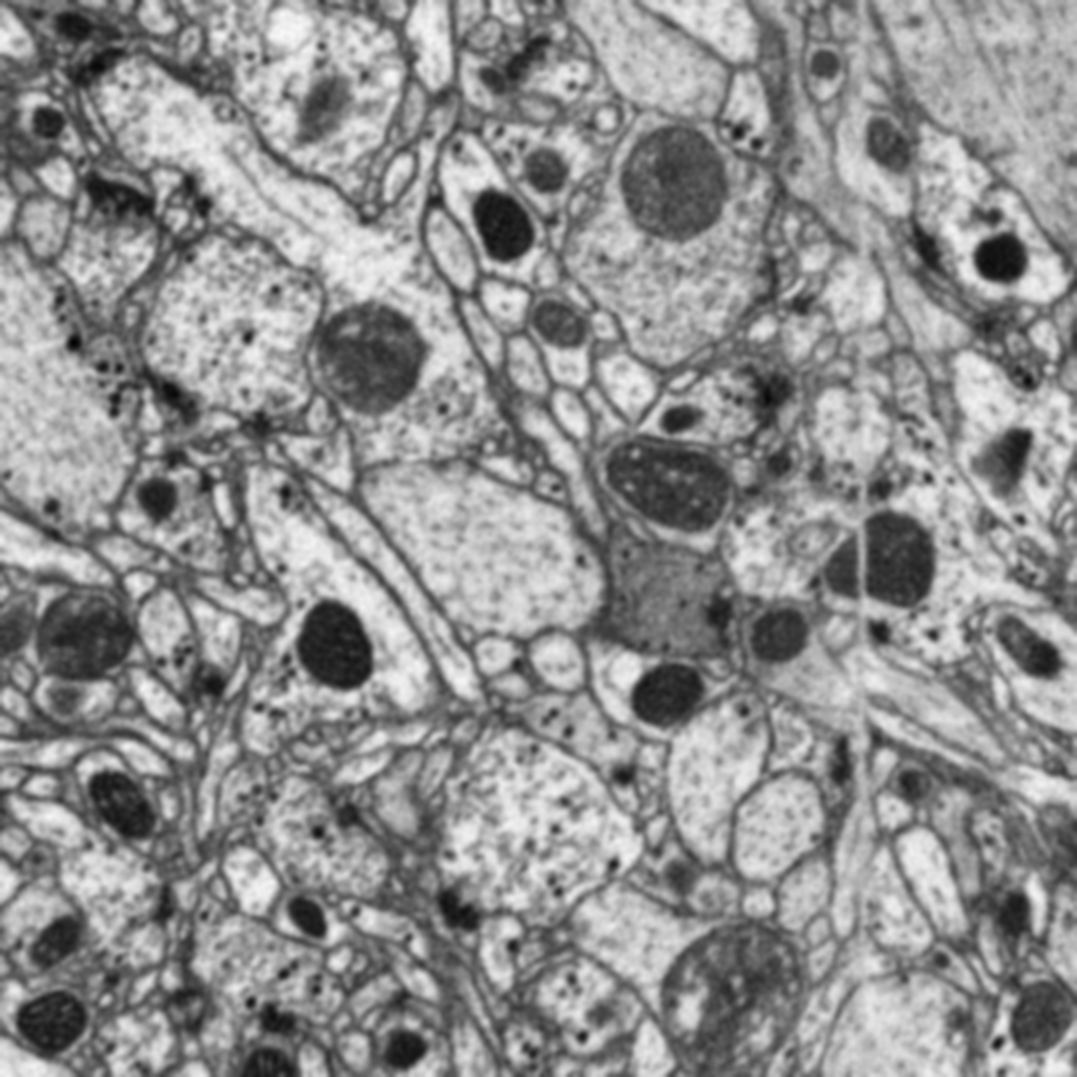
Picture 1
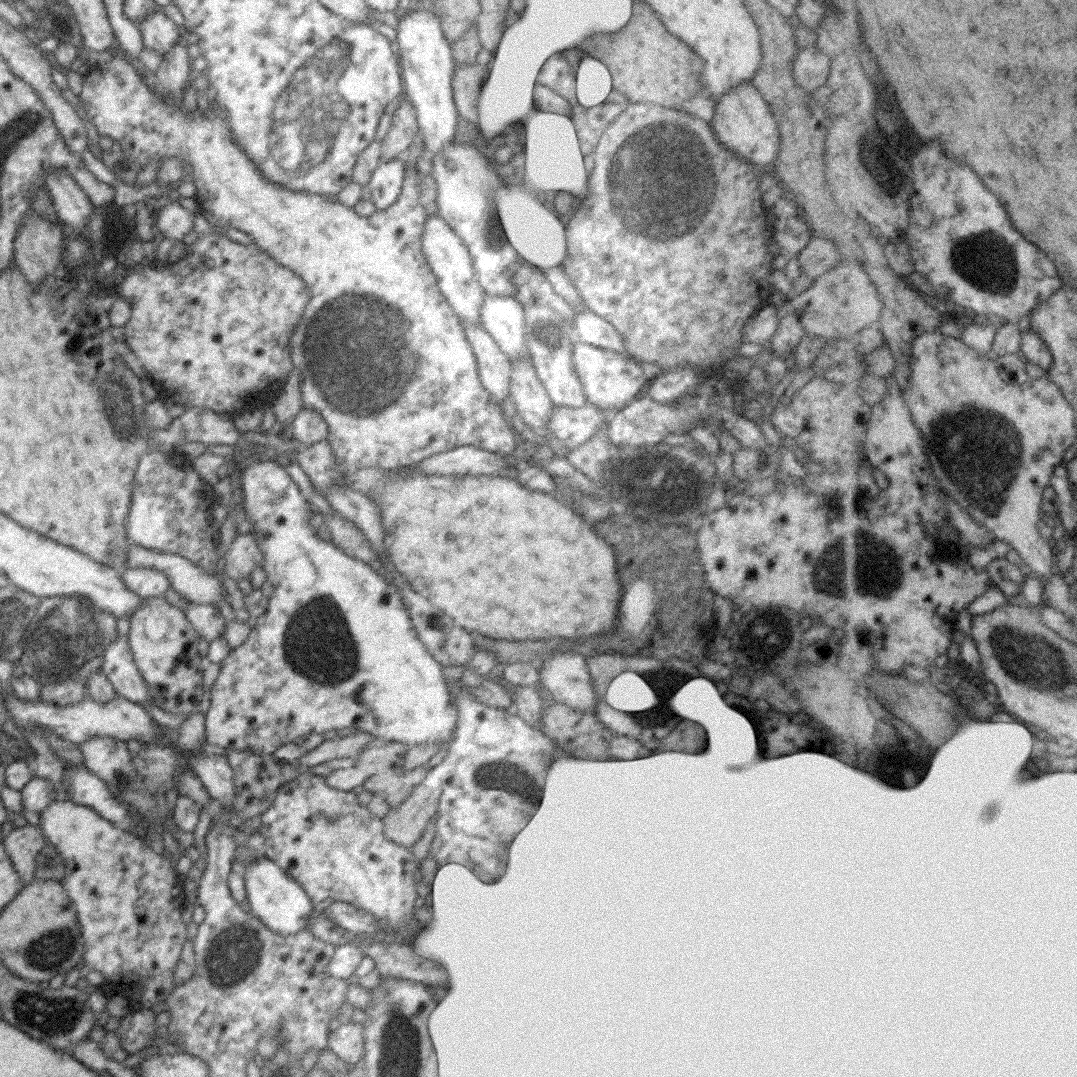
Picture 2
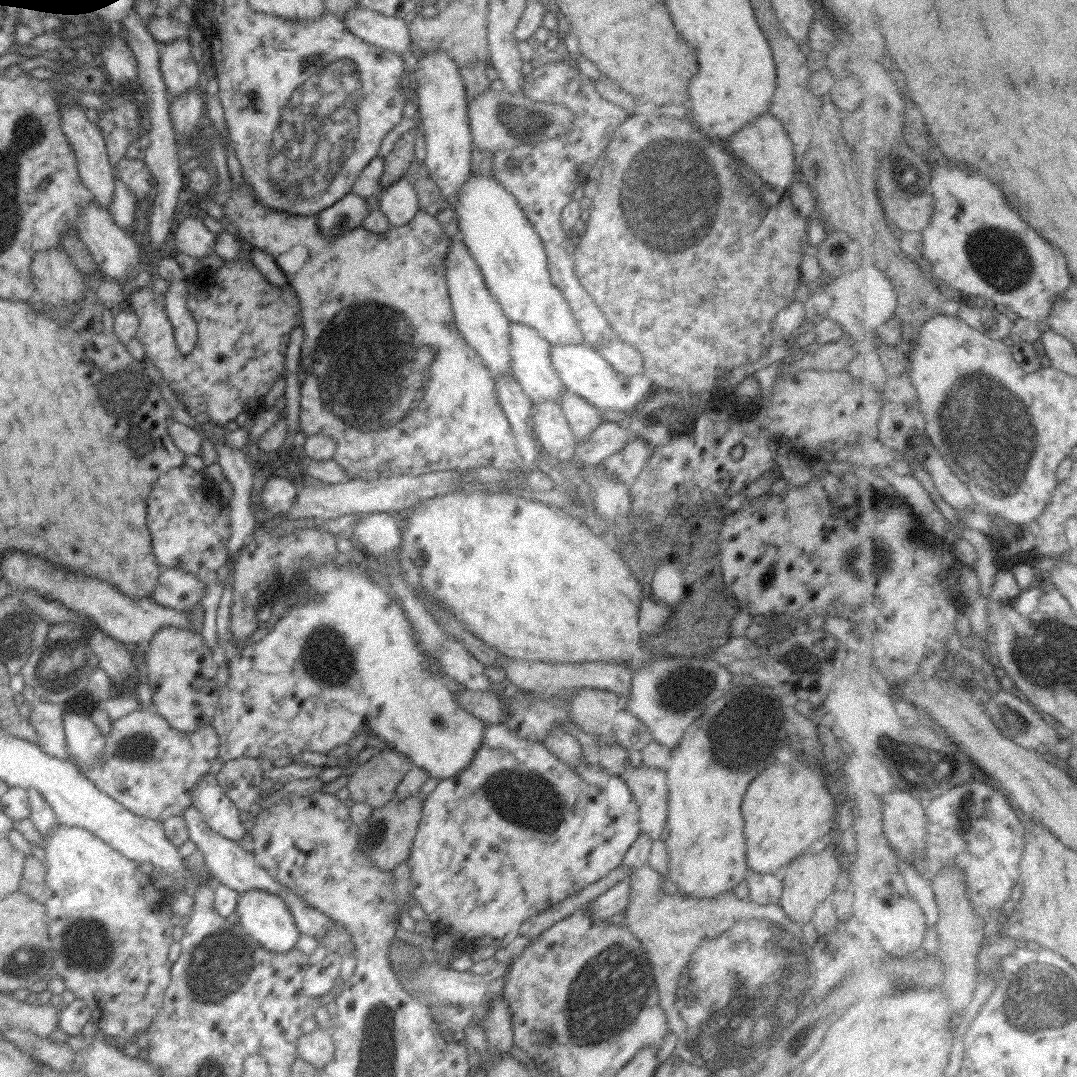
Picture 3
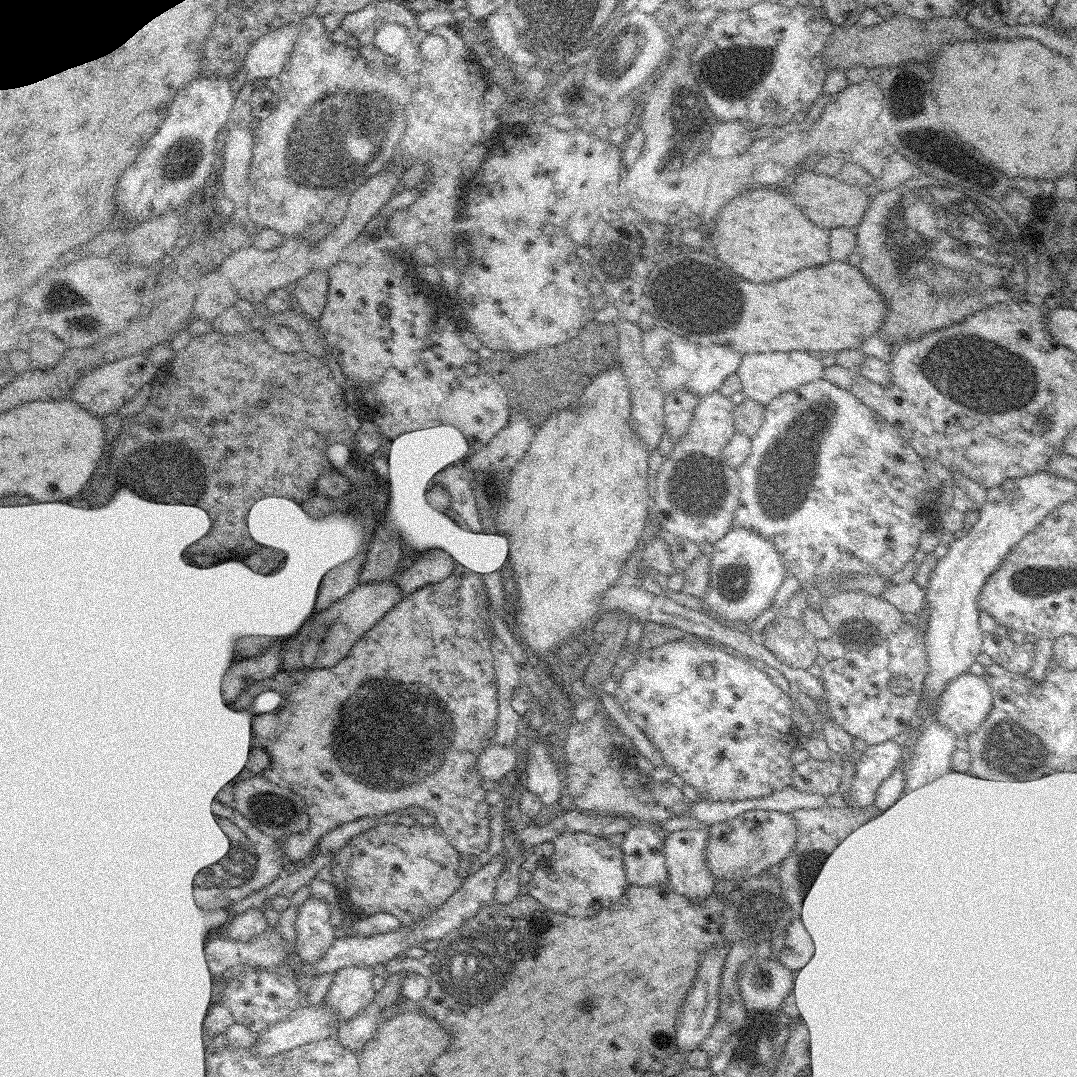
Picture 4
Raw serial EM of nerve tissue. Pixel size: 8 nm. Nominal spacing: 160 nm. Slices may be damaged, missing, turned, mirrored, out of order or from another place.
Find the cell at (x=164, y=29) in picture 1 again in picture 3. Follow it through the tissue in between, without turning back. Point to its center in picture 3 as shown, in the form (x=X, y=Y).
(x=180, y=73)

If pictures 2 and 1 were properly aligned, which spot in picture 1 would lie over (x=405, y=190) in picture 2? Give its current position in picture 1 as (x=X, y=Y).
(x=417, y=191)

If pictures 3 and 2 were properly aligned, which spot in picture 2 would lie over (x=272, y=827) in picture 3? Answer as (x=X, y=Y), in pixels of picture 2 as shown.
(x=289, y=816)

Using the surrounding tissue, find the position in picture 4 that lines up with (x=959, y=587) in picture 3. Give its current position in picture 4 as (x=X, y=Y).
(x=505, y=120)

